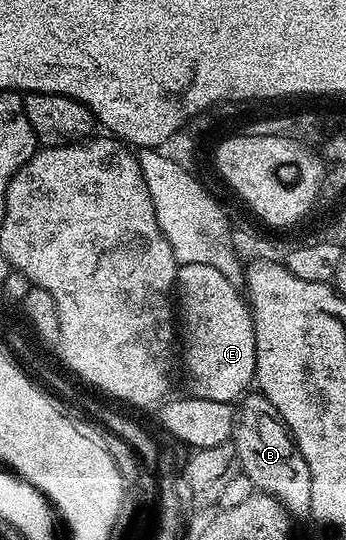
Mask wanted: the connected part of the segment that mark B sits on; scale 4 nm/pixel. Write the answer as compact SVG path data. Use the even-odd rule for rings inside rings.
M249 393L240 400L235 411L231 442L237 450L240 470L247 477L251 477L258 492L279 500L290 516L309 515L311 475L307 469L307 461L303 461L303 457L297 452L297 443L277 415L275 405L271 405L265 395Z

